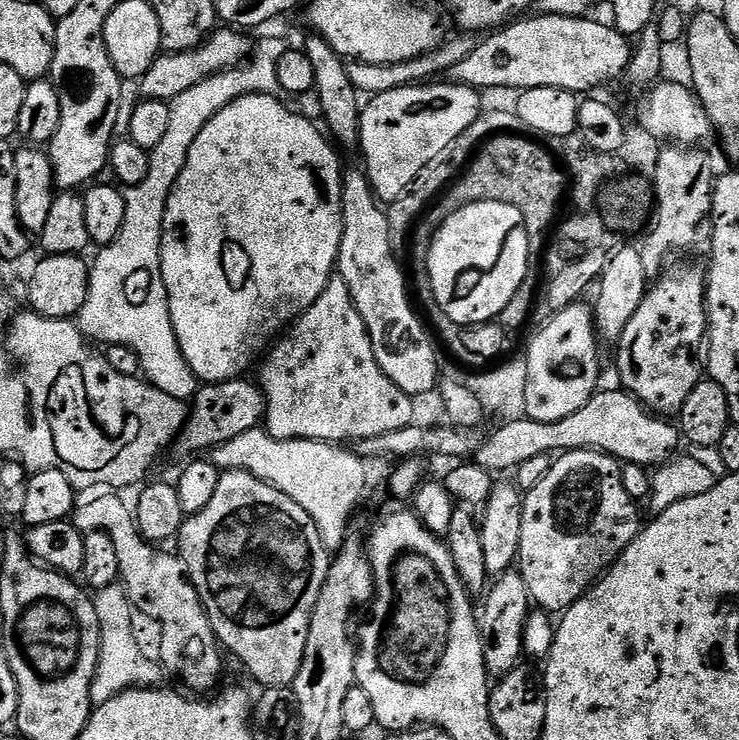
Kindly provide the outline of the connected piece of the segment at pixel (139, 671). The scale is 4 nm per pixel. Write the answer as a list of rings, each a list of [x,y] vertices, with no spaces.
[[[114,583],[106,590],[95,593],[96,609],[98,610],[98,626],[100,627],[100,653],[98,666],[94,674],[94,682],[90,686],[90,702],[95,706],[110,702],[131,688],[155,688],[163,685],[166,672],[155,659],[144,653],[136,632],[132,629],[134,609],[128,600],[128,594],[119,583]]]

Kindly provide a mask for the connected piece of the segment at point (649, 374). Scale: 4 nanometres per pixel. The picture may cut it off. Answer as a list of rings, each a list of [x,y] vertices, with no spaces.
[[[680,268],[677,272],[670,272],[656,282],[661,284],[653,283],[650,290],[644,293],[644,300],[638,306],[638,310],[634,310],[634,318],[626,322],[626,330],[622,330],[615,345],[616,372],[620,375],[619,387],[641,400],[649,412],[665,418],[672,418],[680,413],[686,398],[690,398],[690,390],[694,390],[694,386],[700,384],[702,349],[708,335],[705,273],[696,268]]]

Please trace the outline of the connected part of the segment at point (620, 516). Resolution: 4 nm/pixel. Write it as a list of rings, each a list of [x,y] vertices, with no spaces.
[[[591,448],[566,452],[553,459],[546,478],[542,478],[542,482],[538,482],[538,486],[524,496],[518,571],[526,582],[531,603],[537,609],[549,614],[560,614],[581,600],[640,532],[642,519],[636,509],[639,507],[637,501],[632,500],[626,490],[622,490],[621,467],[621,461],[605,452],[593,452]]]

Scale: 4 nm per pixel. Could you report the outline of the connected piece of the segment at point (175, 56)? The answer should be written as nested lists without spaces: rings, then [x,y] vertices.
[[[224,26],[213,31],[204,43],[197,48],[191,48],[188,52],[164,52],[156,57],[150,70],[146,70],[146,74],[140,77],[138,87],[140,87],[141,93],[139,95],[145,100],[170,102],[174,98],[178,98],[178,94],[190,90],[190,86],[198,86],[198,82],[202,82],[202,78],[210,78],[219,72],[238,67],[252,55],[254,40],[253,37],[248,36],[251,35],[231,26]]]

